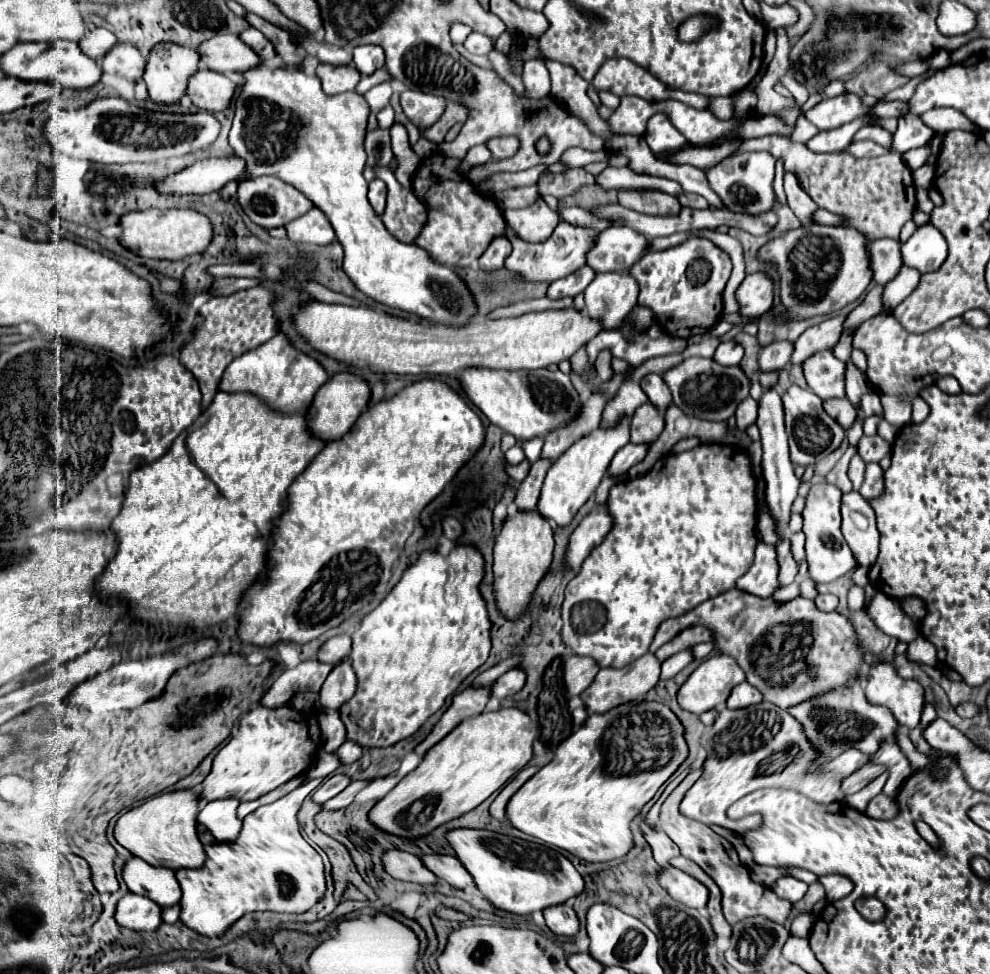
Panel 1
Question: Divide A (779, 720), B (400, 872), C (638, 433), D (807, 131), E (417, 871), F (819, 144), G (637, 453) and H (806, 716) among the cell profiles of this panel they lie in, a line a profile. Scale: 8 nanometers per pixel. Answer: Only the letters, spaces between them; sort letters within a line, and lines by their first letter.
A
B E
C
D
F
G
H

